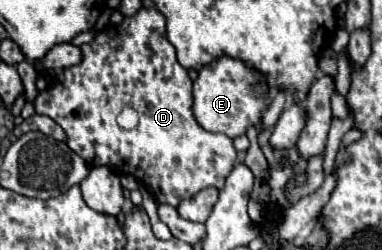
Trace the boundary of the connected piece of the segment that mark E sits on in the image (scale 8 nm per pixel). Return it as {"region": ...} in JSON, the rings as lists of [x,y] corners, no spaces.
{"region":[[[227,55],[201,67],[197,79],[193,81],[193,115],[197,123],[211,133],[223,133],[231,139],[243,135],[249,125],[261,125],[261,111],[267,99],[269,85],[265,75],[245,61]]]}

